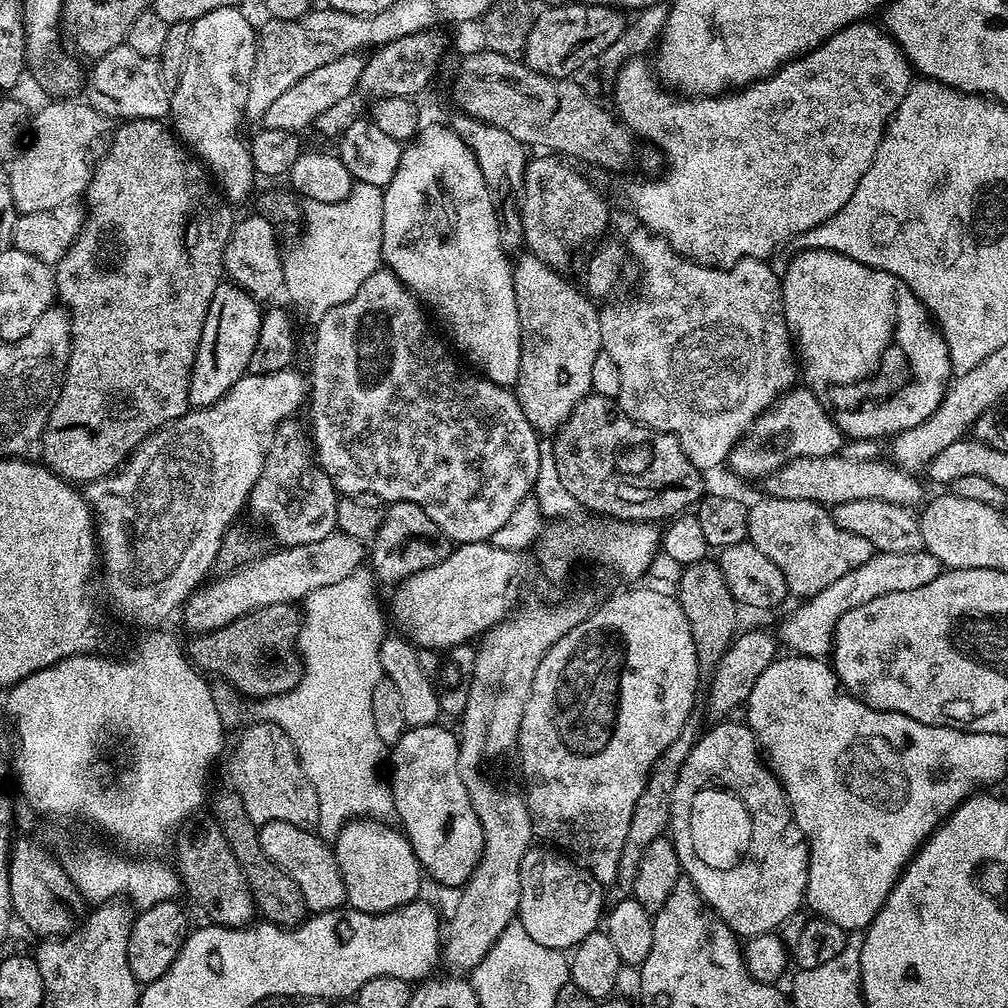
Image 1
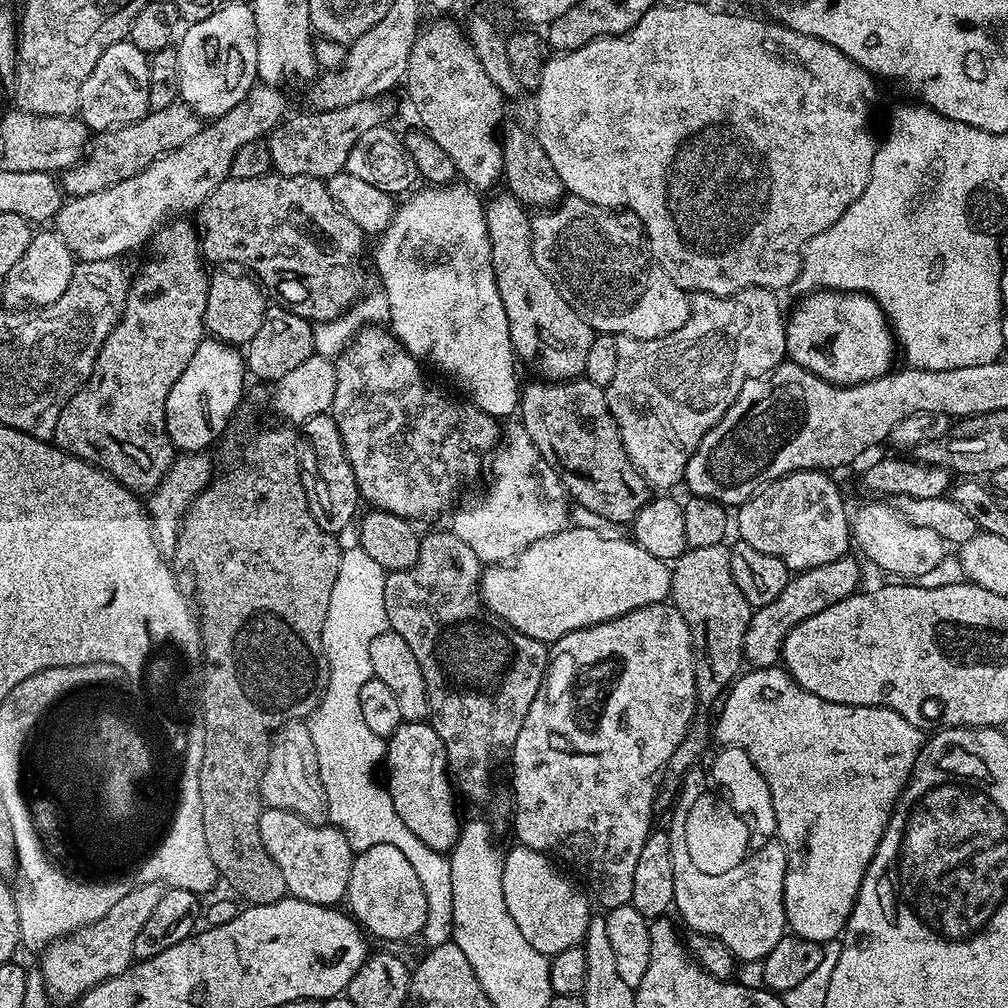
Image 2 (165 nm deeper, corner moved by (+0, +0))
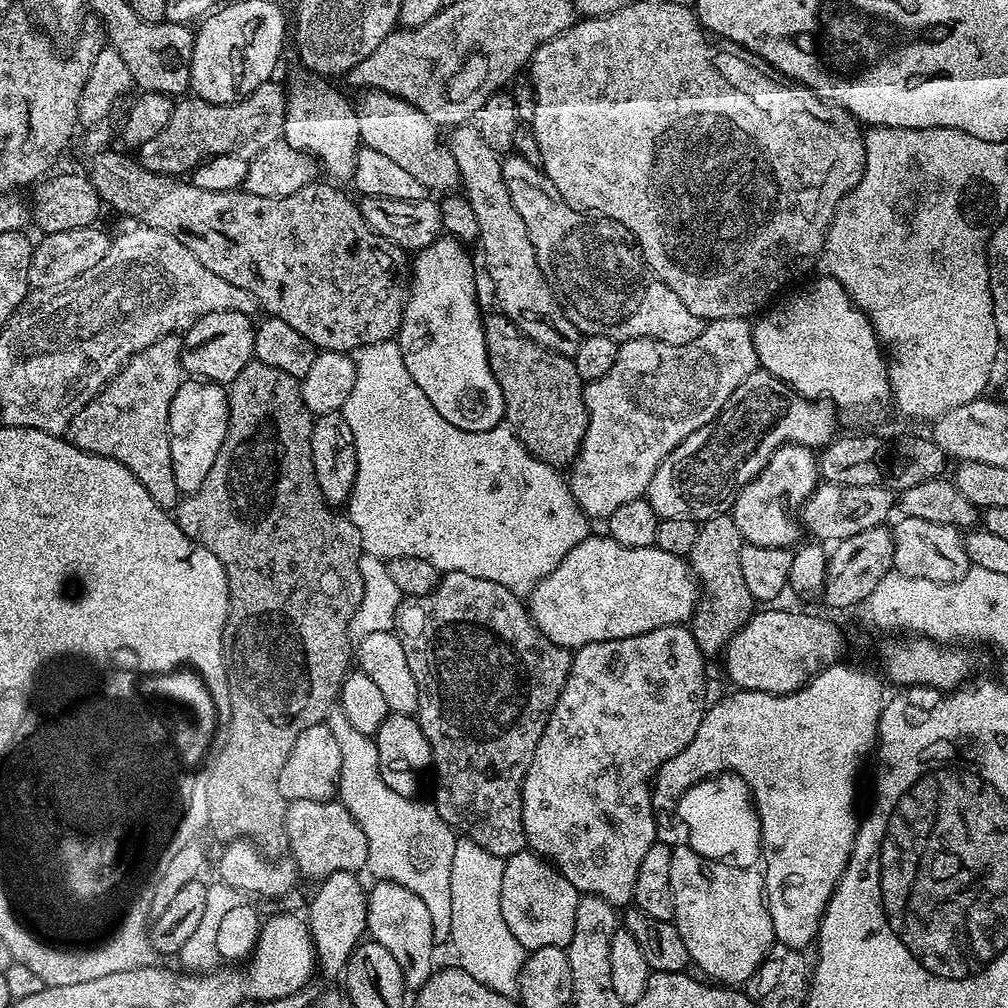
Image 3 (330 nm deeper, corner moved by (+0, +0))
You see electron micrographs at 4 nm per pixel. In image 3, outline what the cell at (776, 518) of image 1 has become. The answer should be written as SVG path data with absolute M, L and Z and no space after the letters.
M784 444L766 462L766 466L738 494L730 515L745 544L792 548L801 539L802 524L798 513L820 480L820 470L813 449L801 444Z

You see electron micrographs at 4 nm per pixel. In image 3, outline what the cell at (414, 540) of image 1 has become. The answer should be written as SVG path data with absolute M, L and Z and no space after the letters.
M446 572L441 575L438 586L430 590L430 594L421 596L405 596L401 599L396 611L394 627L396 637L402 642L402 650L406 650L406 663L410 665L410 674L414 674L414 682L418 682L418 706L415 717L422 726L422 734L430 742L432 751L431 767L436 768L436 800L434 806L438 814L461 837L473 840L484 850L490 850L495 856L505 858L525 851L528 848L528 835L522 826L522 786L526 770L530 770L530 762L534 758L534 750L538 750L538 742L542 738L542 730L546 730L546 722L558 702L558 694L562 694L562 686L566 686L566 678L570 674L573 653L567 648L558 646L536 629L536 624L526 607L525 601L515 592L506 590L506 586L498 586L498 582L490 582L486 578L474 578L474 574Z

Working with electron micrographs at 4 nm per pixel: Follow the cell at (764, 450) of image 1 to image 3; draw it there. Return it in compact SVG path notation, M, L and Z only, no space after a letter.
M757 370L752 372L730 394L730 398L722 406L722 410L714 420L706 422L690 438L686 438L660 463L654 478L650 478L650 486L646 499L661 520L666 518L690 518L697 522L708 520L712 516L731 513L732 504L738 494L764 469L766 462L784 444L801 444L813 450L819 450L831 444L837 435L836 416L838 412L833 405L823 400L808 400L800 396L789 384L783 384L774 374Z

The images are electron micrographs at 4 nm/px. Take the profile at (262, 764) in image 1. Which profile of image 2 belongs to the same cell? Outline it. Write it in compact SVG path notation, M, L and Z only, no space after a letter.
M307 723L285 724L275 733L272 749L268 751L268 765L260 783L260 798L267 807L290 810L311 824L328 823L328 803Z

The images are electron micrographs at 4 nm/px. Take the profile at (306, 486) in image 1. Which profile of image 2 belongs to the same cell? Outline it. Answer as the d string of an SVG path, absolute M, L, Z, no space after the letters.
M323 412L306 421L302 426L302 436L303 439L305 436L306 439L312 440L312 448L316 451L316 472L320 475L320 484L324 487L325 494L332 499L329 508L323 508L318 502L313 503L312 513L318 526L322 526L322 530L337 534L344 527L354 524L361 511L360 504L362 505L360 487L354 478L354 470L346 458L346 450L342 446L342 434L338 434L338 426L332 415Z

